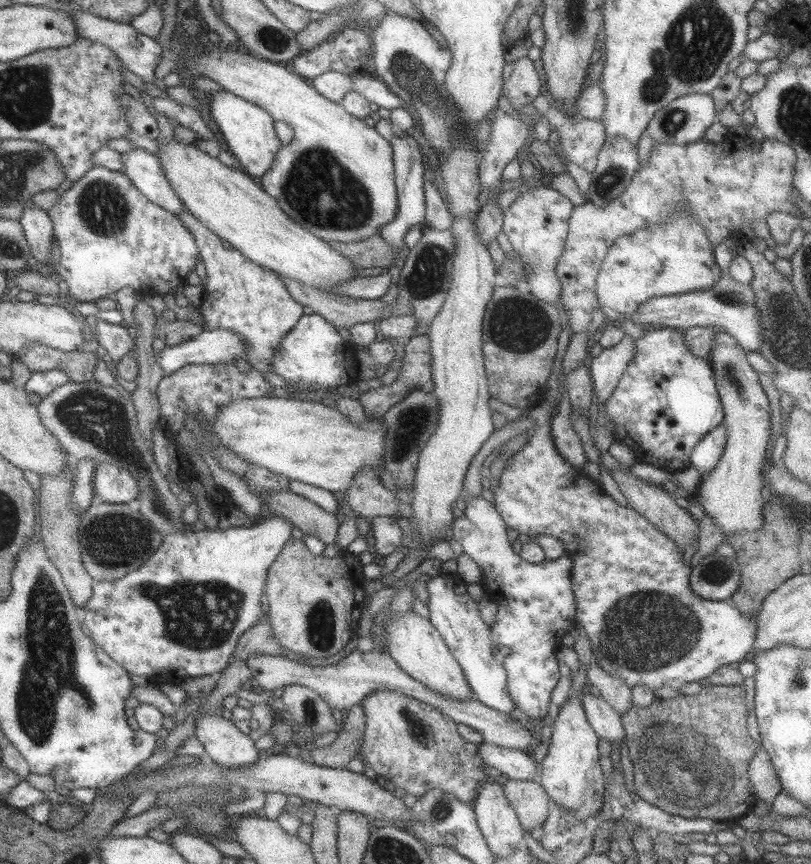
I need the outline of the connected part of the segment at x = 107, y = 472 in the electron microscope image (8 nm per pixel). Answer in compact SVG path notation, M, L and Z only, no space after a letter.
M96 463L92 490L95 501L109 504L128 503L139 492L134 476L111 463Z

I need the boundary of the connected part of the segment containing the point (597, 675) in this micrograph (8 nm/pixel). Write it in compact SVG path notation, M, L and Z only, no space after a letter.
M594 661L587 665L587 686L594 686L599 697L621 716L632 708L631 692L621 681L613 679L609 672L601 670Z

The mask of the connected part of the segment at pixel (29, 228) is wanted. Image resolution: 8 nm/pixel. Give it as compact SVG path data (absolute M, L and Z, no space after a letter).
M30 203L24 205L23 214L18 221L22 227L30 255L37 263L47 265L50 245L53 241L52 223L45 211L35 208Z

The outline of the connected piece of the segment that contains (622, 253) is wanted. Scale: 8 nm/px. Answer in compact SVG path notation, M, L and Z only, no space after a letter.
M678 212L659 224L644 230L637 230L632 234L619 236L612 247L607 250L604 260L601 262L595 280L595 298L597 298L598 310L606 316L610 323L614 320L623 321L623 316L631 316L639 304L657 298L657 296L673 296L673 294L685 294L695 290L711 289L722 276L722 271L714 262L714 248L710 246L701 224L690 214Z

